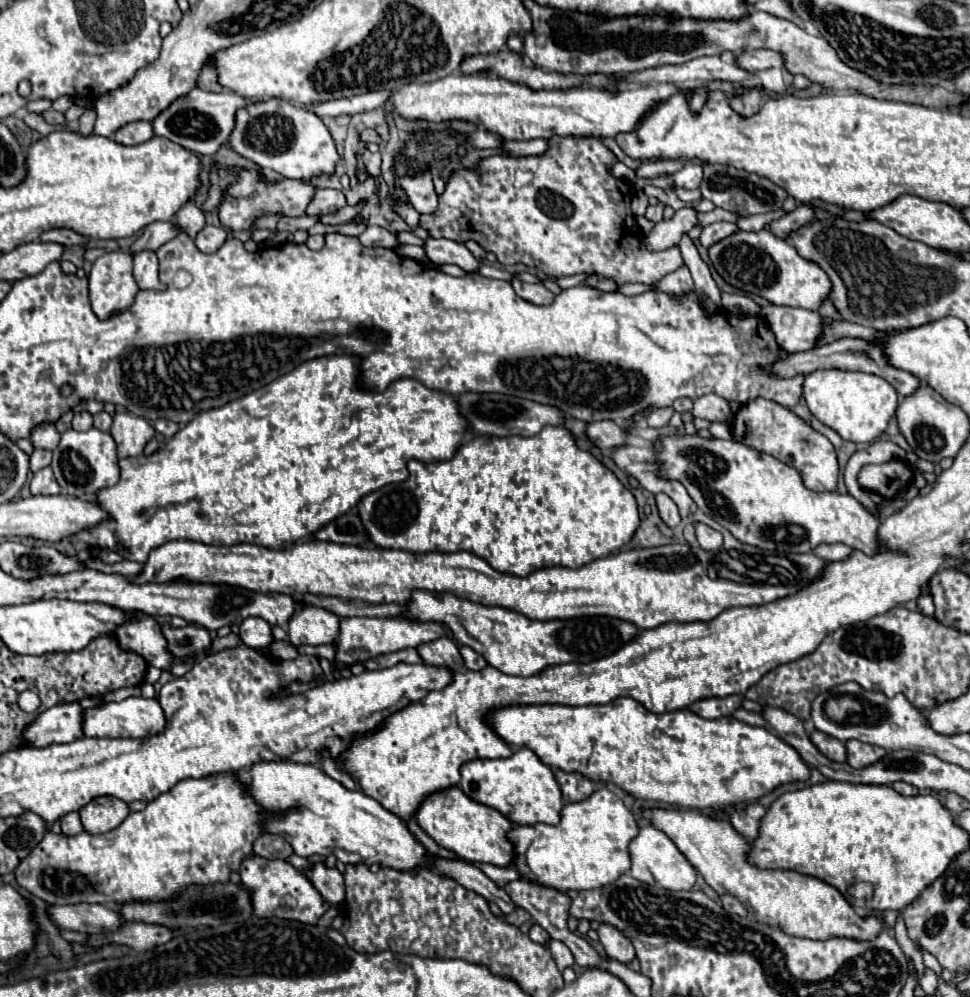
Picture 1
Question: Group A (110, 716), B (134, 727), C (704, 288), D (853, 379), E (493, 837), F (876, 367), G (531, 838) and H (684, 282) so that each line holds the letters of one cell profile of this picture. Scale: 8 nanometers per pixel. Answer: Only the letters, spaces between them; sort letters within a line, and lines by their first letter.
A B
C
D
E
F
G
H

